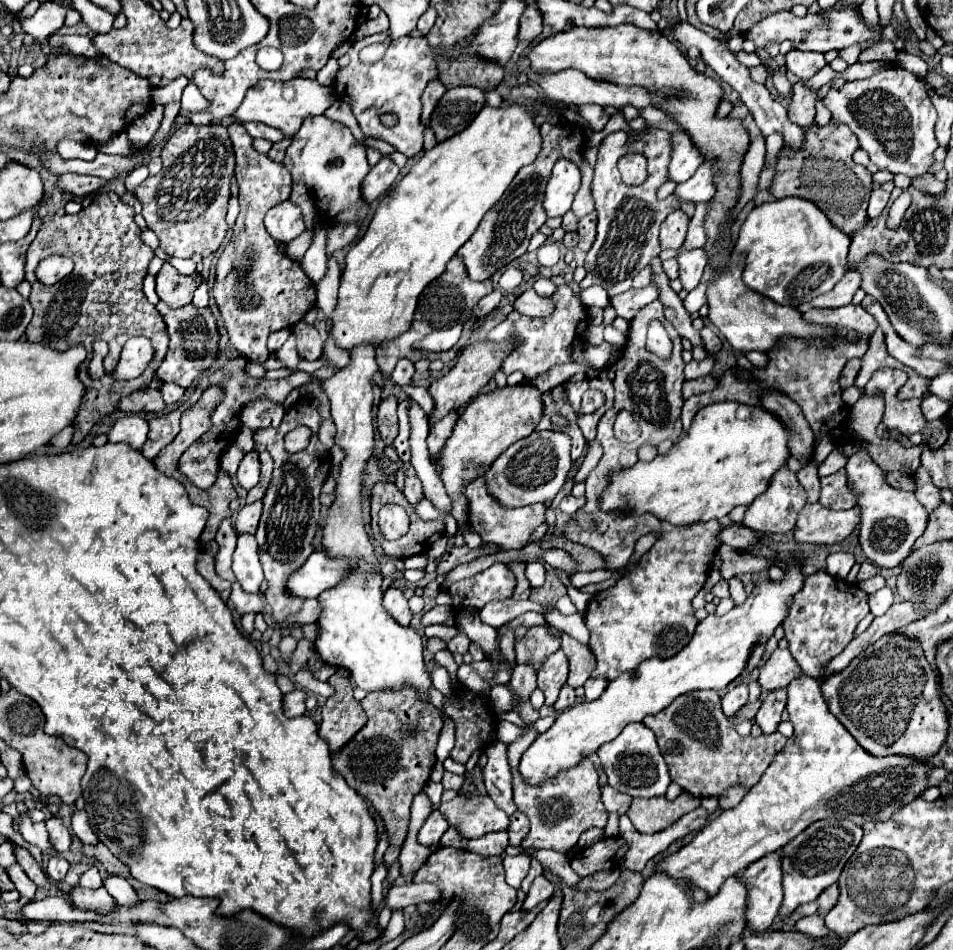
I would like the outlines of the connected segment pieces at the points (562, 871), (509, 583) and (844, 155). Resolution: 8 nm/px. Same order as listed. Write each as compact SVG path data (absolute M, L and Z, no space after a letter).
M536 850L532 856L538 858L540 864L542 864L546 870L550 870L554 876L562 878L564 884L574 886L574 884L580 882L580 876L576 876L576 874L572 872L572 868L570 868L568 856L560 856L558 852L552 852L552 850Z
M494 564L488 570L464 578L446 586L444 590L454 596L454 608L476 608L480 610L486 602L502 600L512 596L516 586L516 576L506 564Z
M814 124L806 130L808 136L800 152L788 152L786 148L780 150L770 192L776 198L798 196L814 202L838 230L852 236L856 230L862 230L864 222L868 220L866 208L868 196L872 192L872 174L852 160L852 154L858 150L858 140L844 124Z

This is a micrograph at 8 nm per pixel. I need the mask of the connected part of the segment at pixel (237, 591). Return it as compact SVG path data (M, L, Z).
M238 582L232 584L230 602L236 606L236 610L238 610L240 614L246 614L246 612L256 612L256 614L258 614L258 612L262 612L262 614L266 616L266 622L272 624L272 622L270 622L270 614L266 612L268 608L266 608L264 600L262 600L258 594L246 594L246 592L240 588Z

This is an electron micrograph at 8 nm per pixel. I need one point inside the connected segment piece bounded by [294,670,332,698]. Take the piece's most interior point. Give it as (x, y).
(304, 678)

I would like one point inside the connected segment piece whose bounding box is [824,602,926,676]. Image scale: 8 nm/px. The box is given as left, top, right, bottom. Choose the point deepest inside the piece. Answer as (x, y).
(901, 614)

